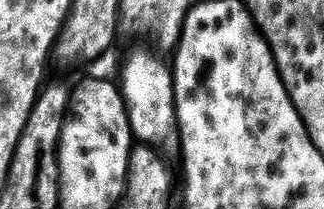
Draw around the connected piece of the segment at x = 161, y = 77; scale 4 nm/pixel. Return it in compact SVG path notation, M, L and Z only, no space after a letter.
M136 47L126 59L120 82L133 136L156 149L173 147L179 140L178 98L175 78L167 65L148 47Z

